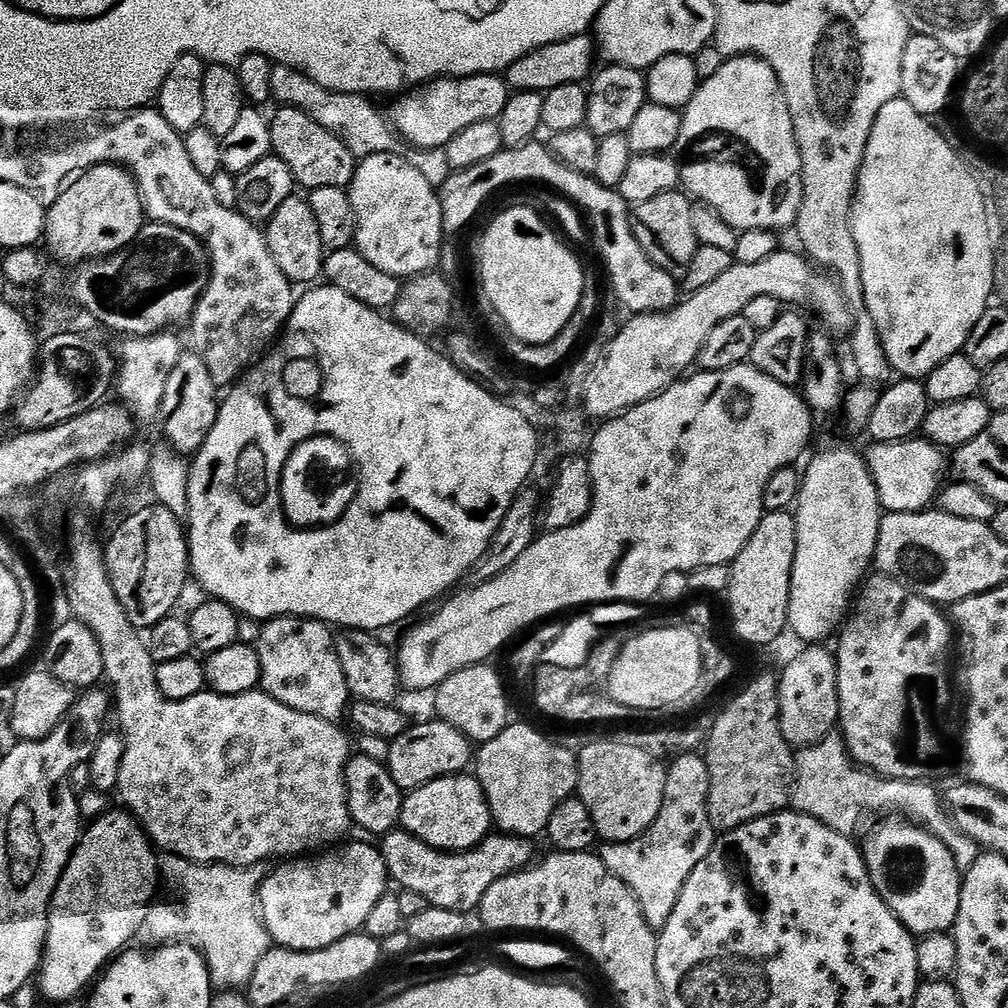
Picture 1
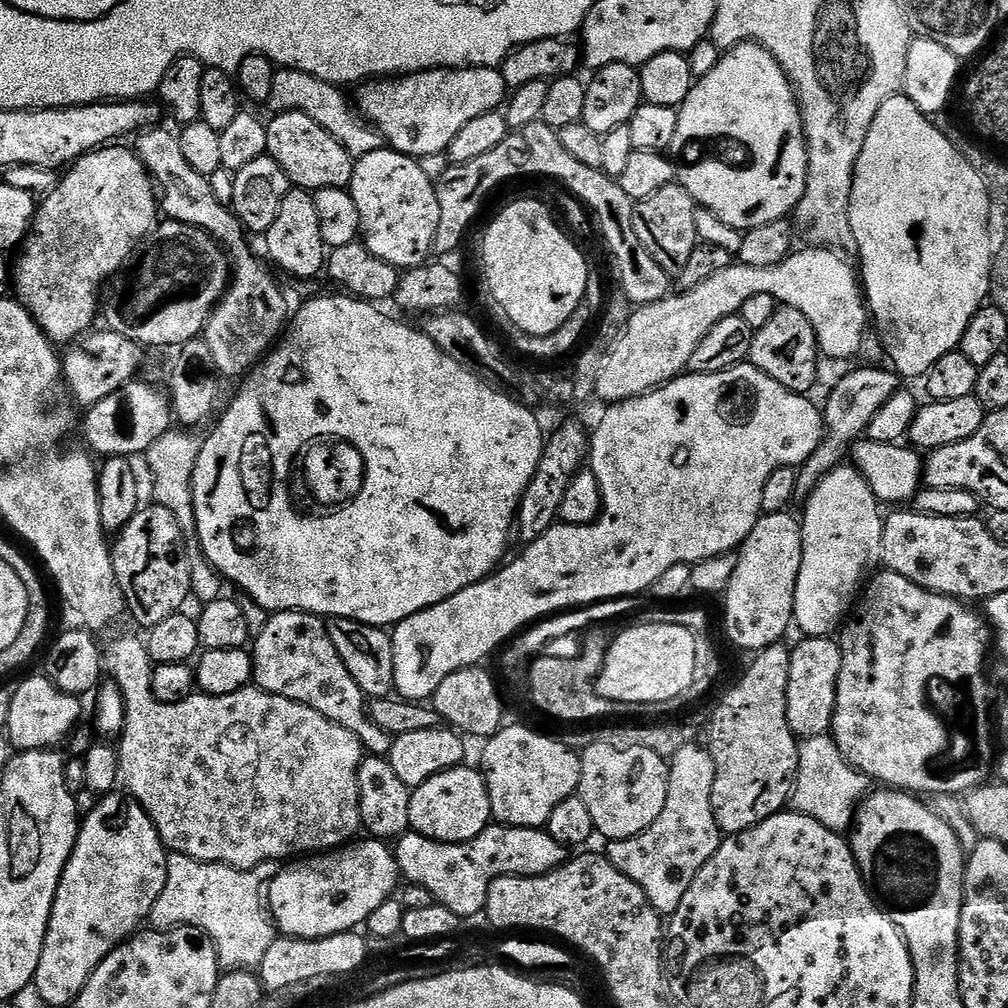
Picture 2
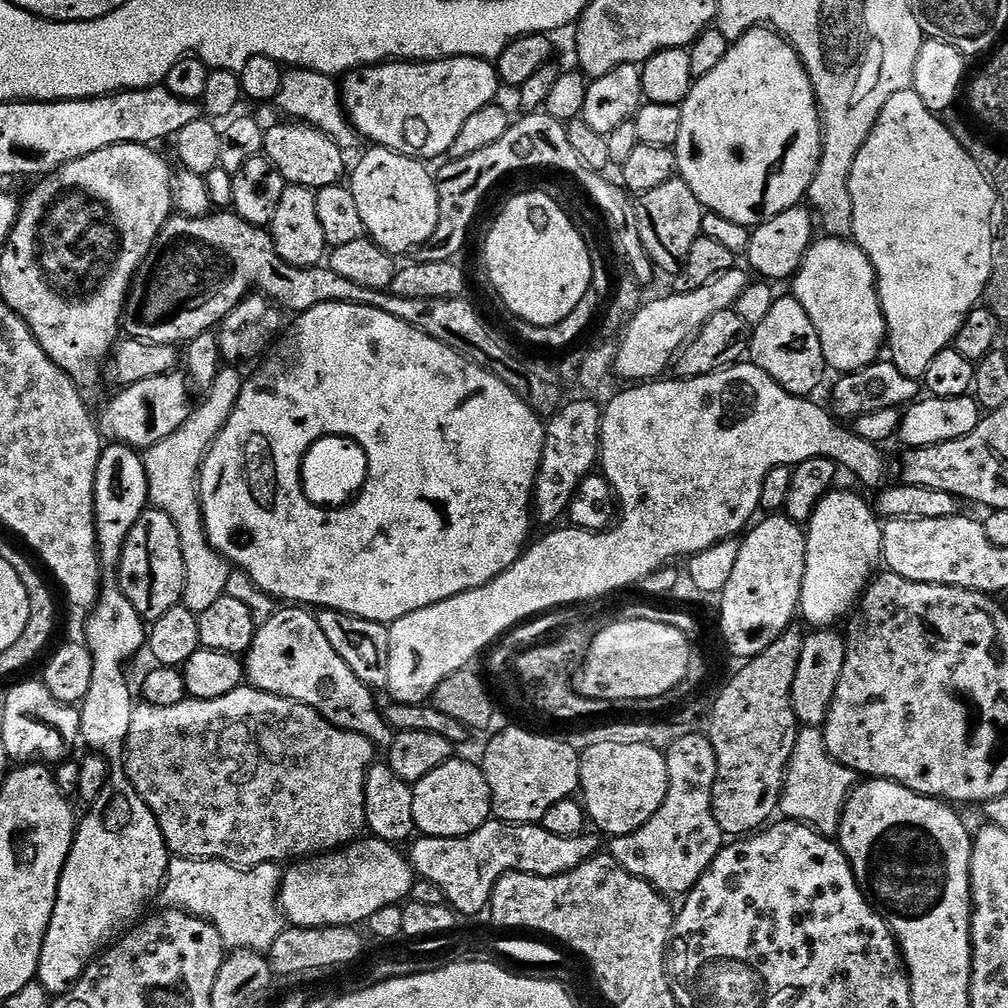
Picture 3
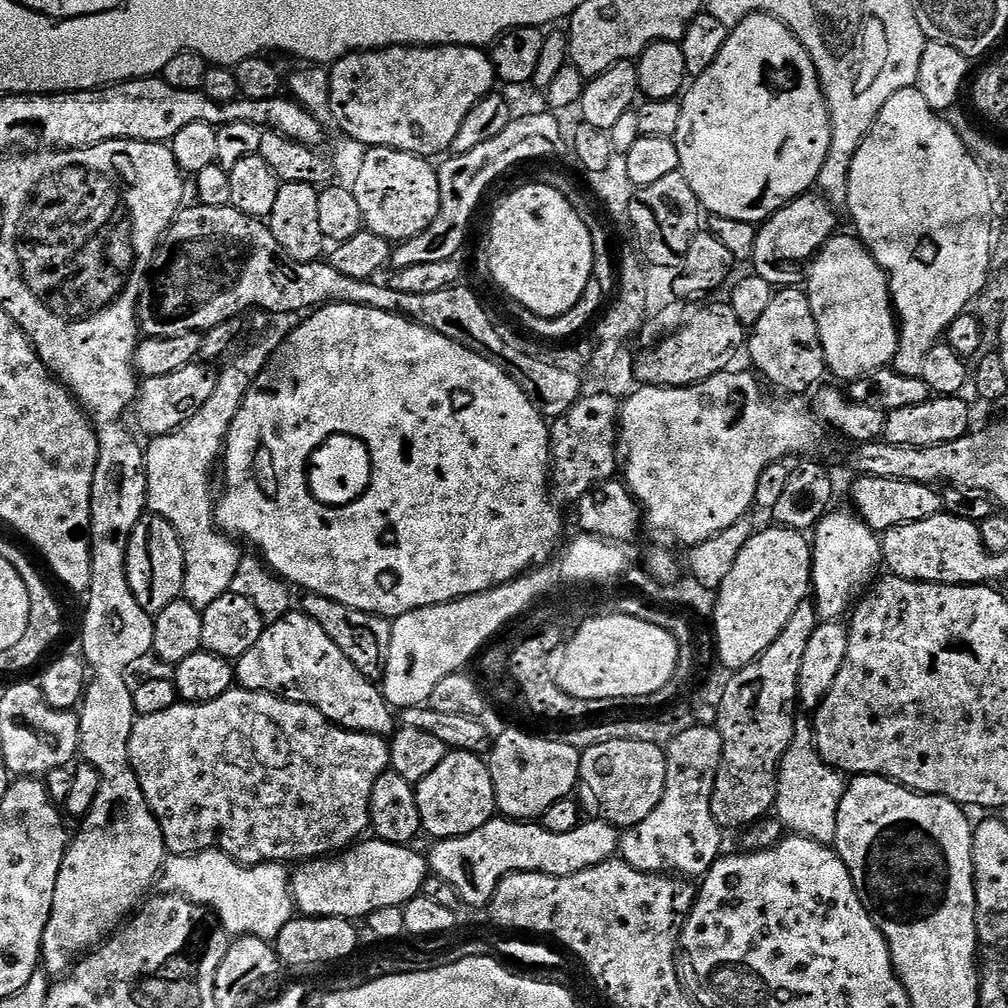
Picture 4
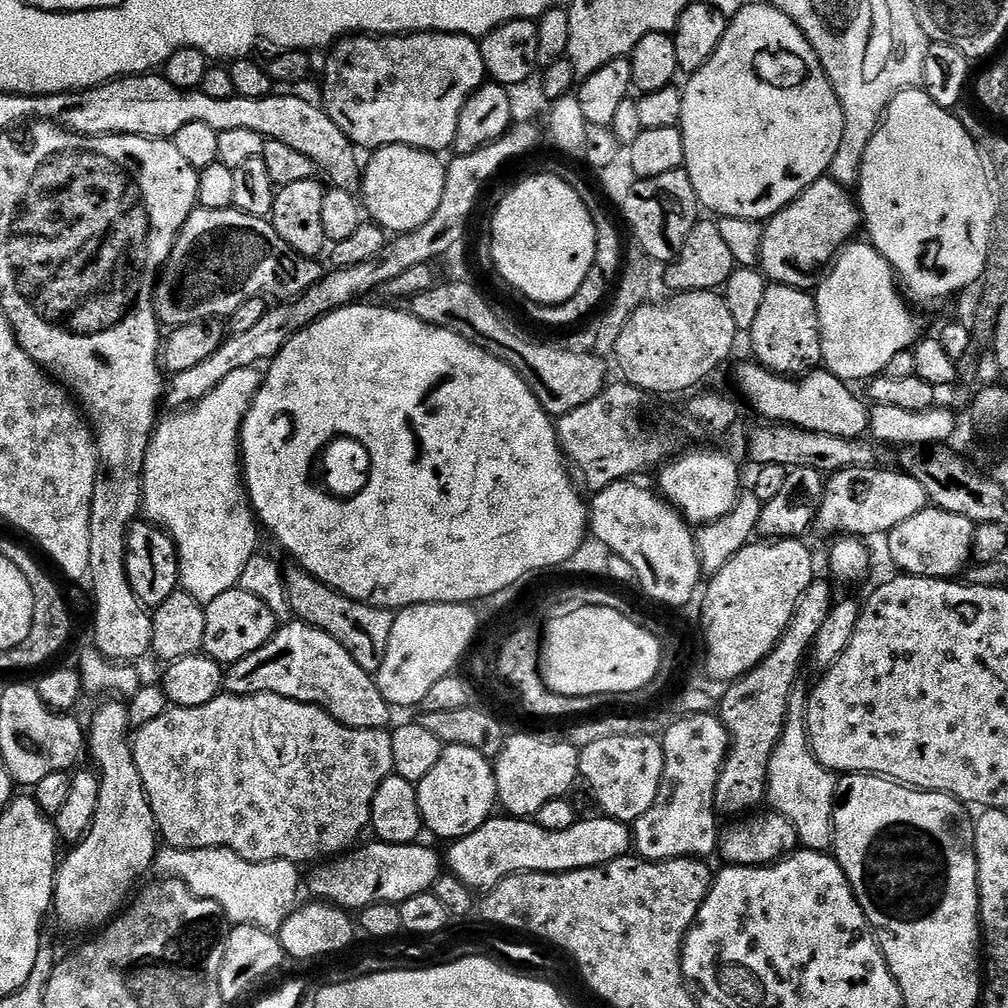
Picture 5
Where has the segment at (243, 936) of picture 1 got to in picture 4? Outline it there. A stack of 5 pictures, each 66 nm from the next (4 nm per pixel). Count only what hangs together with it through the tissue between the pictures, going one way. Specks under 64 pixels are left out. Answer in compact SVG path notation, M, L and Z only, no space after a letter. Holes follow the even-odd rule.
M219 850L191 852L188 856L169 855L158 877L161 893L185 896L191 904L201 904L215 912L229 937L253 936L275 942L282 926L293 919L290 872L283 863L240 864Z

